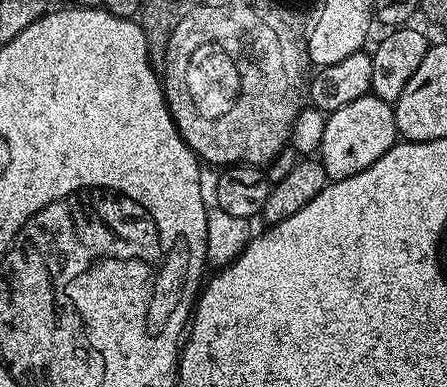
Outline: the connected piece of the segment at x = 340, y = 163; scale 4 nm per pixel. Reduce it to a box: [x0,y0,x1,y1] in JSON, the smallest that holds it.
[317,93,397,180]

